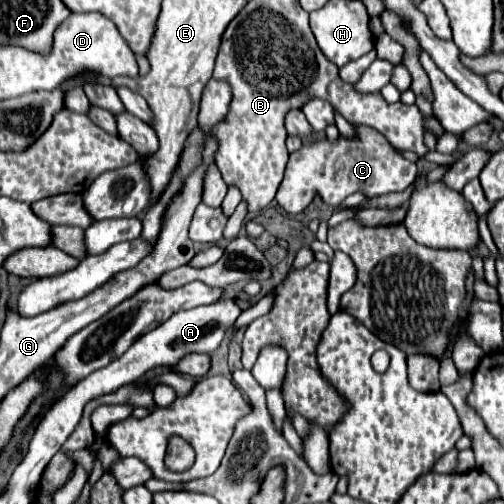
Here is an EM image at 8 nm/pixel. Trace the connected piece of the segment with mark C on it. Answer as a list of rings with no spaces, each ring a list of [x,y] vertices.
[[[354,125],[354,139],[338,137],[336,143],[328,139],[316,139],[290,153],[290,161],[284,171],[284,179],[276,193],[276,203],[286,213],[304,211],[318,195],[326,205],[336,207],[344,197],[352,193],[364,193],[366,199],[380,197],[392,191],[404,191],[416,177],[416,165],[400,155],[386,137],[366,125]]]

